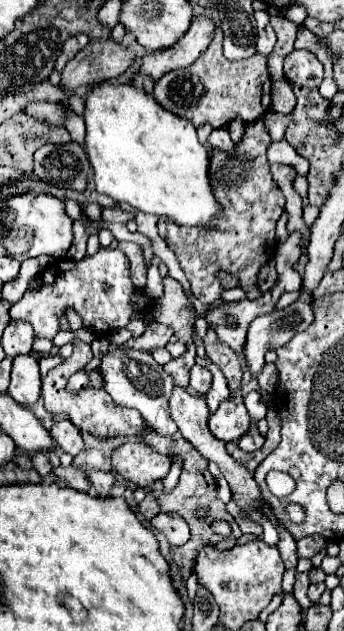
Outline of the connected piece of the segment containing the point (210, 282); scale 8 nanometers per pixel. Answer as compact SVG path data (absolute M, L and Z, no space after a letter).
M260 116L258 120L246 122L244 136L238 144L234 144L234 152L228 154L224 150L210 150L208 178L212 186L212 194L220 204L220 212L210 220L208 226L188 228L178 226L168 216L160 218L158 230L160 236L170 240L170 248L174 250L182 270L186 272L192 294L202 304L212 304L220 298L222 288L216 284L216 272L226 270L232 272L240 280L240 288L248 294L248 298L258 298L262 292L256 288L256 274L262 264L266 264L276 252L274 228L284 212L284 194L278 184L272 180L270 164L266 158L266 150L272 144L266 120Z

